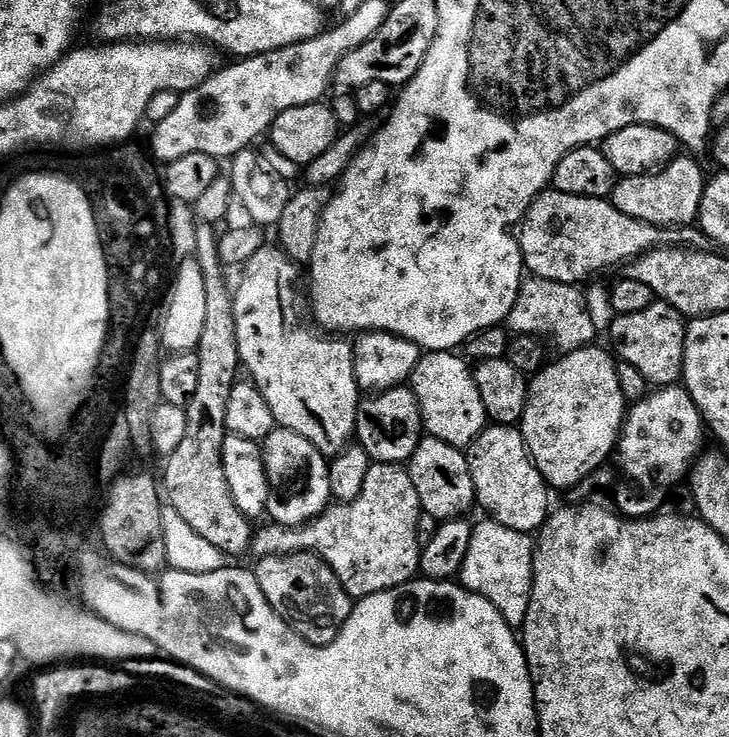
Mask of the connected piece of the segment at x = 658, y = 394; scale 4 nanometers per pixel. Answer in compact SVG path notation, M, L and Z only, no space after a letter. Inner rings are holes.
M683 386L656 388L635 401L627 409L614 453L614 460L632 480L617 483L615 509L627 519L643 517L648 494L664 490L668 484L676 484L689 475L691 464L701 453L704 432L706 436L704 417ZM630 498L634 498L634 512Z

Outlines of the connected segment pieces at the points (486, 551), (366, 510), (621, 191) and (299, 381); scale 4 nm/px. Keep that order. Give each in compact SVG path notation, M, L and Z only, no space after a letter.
M484 518L473 527L470 546L466 550L466 562L462 562L458 580L469 592L486 598L502 614L508 624L520 626L528 613L528 602L532 597L532 558L534 540L527 532L510 530L498 521Z
M373 463L372 469L368 471L366 474L366 482L362 485L362 494L358 494L358 498L354 502L350 502L349 504L341 504L339 502L333 503L325 512L323 512L319 518L316 520L311 520L309 524L304 524L301 528L282 528L278 524L269 523L267 525L268 528L264 528L255 533L252 537L252 547L250 549L251 555L256 555L256 558L263 558L265 556L278 556L281 554L291 554L294 552L310 552L314 556L320 557L320 559L327 562L327 564L330 566L330 570L334 570L334 574L338 578L338 582L343 586L343 588L346 590L346 594L348 596L351 596L353 598L359 598L361 596L369 596L370 594L378 594L379 592L389 592L391 588L401 588L403 584L408 583L409 580L413 579L417 575L417 572L420 569L420 550L422 547L422 536L420 540L420 520L422 521L422 509L420 506L420 503L418 502L418 490L414 490L414 482L410 482L410 474L408 473L407 467L405 467L404 464L378 464Z
M688 154L677 155L676 159L659 172L617 179L616 189L610 197L612 205L622 214L643 224L652 224L656 228L672 230L677 226L695 225L700 213L706 175L704 176L703 170L690 157L684 155Z
M265 246L260 248L256 254L243 265L244 277L240 280L240 285L235 285L232 305L234 306L234 326L236 327L236 341L238 342L238 354L240 355L240 363L243 371L249 372L251 383L255 384L256 388L262 394L262 398L266 398L266 402L270 406L270 410L274 414L277 425L282 428L294 430L294 434L302 434L302 438L306 438L306 442L314 442L314 446L319 452L326 457L337 456L342 449L347 448L350 441L356 435L356 415L360 409L362 399L362 391L359 385L356 384L355 366L353 361L353 345L344 341L347 339L337 338L332 334L320 334L324 336L315 336L310 329L304 325L304 320L300 317L300 312L296 307L299 306L300 298L296 294L296 287L300 284L300 272L298 264L287 256L279 247Z

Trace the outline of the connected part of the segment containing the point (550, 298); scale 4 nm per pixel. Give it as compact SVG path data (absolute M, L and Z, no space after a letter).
M525 279L520 285L520 297L514 302L514 310L510 310L508 315L507 331L516 336L535 336L561 348L559 351L564 354L589 347L595 341L592 339L596 336L596 320L588 309L587 298L579 291L579 287L571 284Z

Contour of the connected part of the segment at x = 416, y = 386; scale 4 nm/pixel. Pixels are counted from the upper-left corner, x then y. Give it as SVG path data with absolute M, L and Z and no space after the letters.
M429 352L423 353L417 360L412 371L410 387L414 392L420 406L421 425L427 435L438 438L455 448L467 449L484 432L488 426L489 414L485 410L485 403L481 400L478 392L475 373L471 365L457 353L451 352Z

